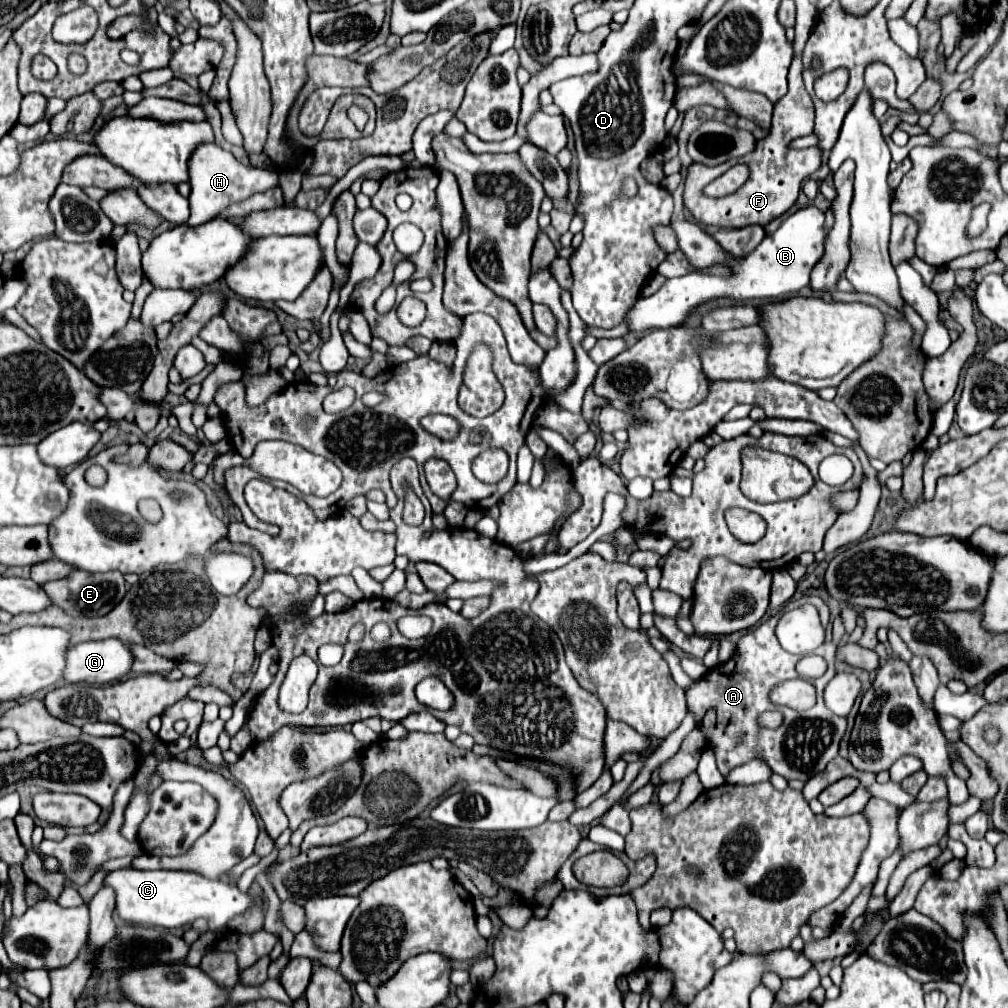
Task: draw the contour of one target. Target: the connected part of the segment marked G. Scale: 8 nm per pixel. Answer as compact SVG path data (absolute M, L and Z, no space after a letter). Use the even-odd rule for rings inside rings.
M106 638L106 640L96 640L96 642L82 642L82 644L74 644L70 646L70 650L66 650L66 674L64 674L64 682L70 684L94 684L94 686L102 686L102 684L112 684L122 680L122 676L130 674L134 656L130 652L130 648L118 640L118 638Z

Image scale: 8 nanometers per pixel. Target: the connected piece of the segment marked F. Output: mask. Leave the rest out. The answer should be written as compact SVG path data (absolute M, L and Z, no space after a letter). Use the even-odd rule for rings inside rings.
M798 56L792 60L792 66L790 66L788 94L774 106L770 134L766 138L758 140L754 152L740 156L740 158L732 158L732 160L712 166L712 168L692 162L692 166L686 172L686 180L684 180L684 206L690 210L690 214L694 216L694 220L698 224L718 226L718 228L744 228L748 224L766 226L770 220L778 218L780 214L784 214L786 210L790 210L794 206L804 178L808 178L812 172L816 172L820 168L820 150L816 150L816 148L788 150L786 148L790 140L810 135L814 129L814 104L804 88L800 72L802 72L802 58ZM734 164L748 166L748 170L750 170L748 182L742 184L734 194L728 194L722 198L706 196L702 192L704 184L712 182L716 176L724 174Z

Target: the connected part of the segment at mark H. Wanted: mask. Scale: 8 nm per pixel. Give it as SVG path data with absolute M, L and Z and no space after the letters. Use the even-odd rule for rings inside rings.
M206 142L198 146L198 150L194 150L194 154L190 156L188 184L192 186L188 226L198 226L212 220L218 212L222 212L232 202L240 202L256 192L264 192L272 186L278 186L278 174L264 168L246 168L232 156L232 152L222 150L218 144Z

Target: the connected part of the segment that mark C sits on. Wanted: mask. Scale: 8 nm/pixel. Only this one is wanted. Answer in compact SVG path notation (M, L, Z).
M124 868L124 870L112 870L106 874L102 886L108 886L116 894L116 914L124 922L130 924L144 924L144 926L164 926L164 928L182 928L184 924L192 924L196 918L206 918L208 926L212 932L224 928L234 916L246 912L252 904L254 898L248 896L248 892L240 892L238 886L230 886L228 882L220 880L208 880L200 874L192 872L172 872L172 870L134 870L134 868Z

